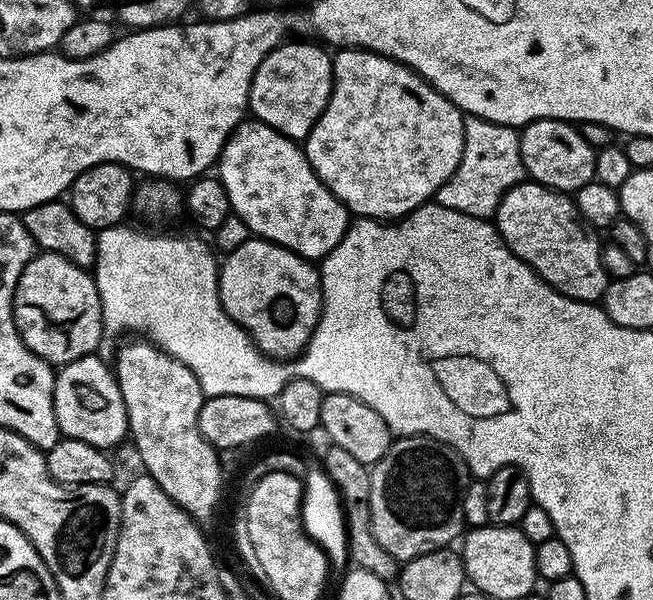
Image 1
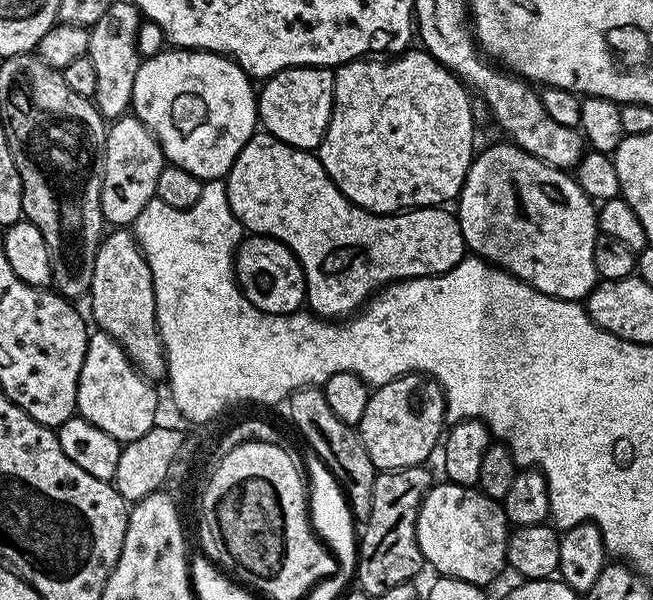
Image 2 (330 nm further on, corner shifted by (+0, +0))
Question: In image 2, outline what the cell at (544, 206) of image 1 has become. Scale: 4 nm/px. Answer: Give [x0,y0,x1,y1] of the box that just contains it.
[458,142,598,301]

